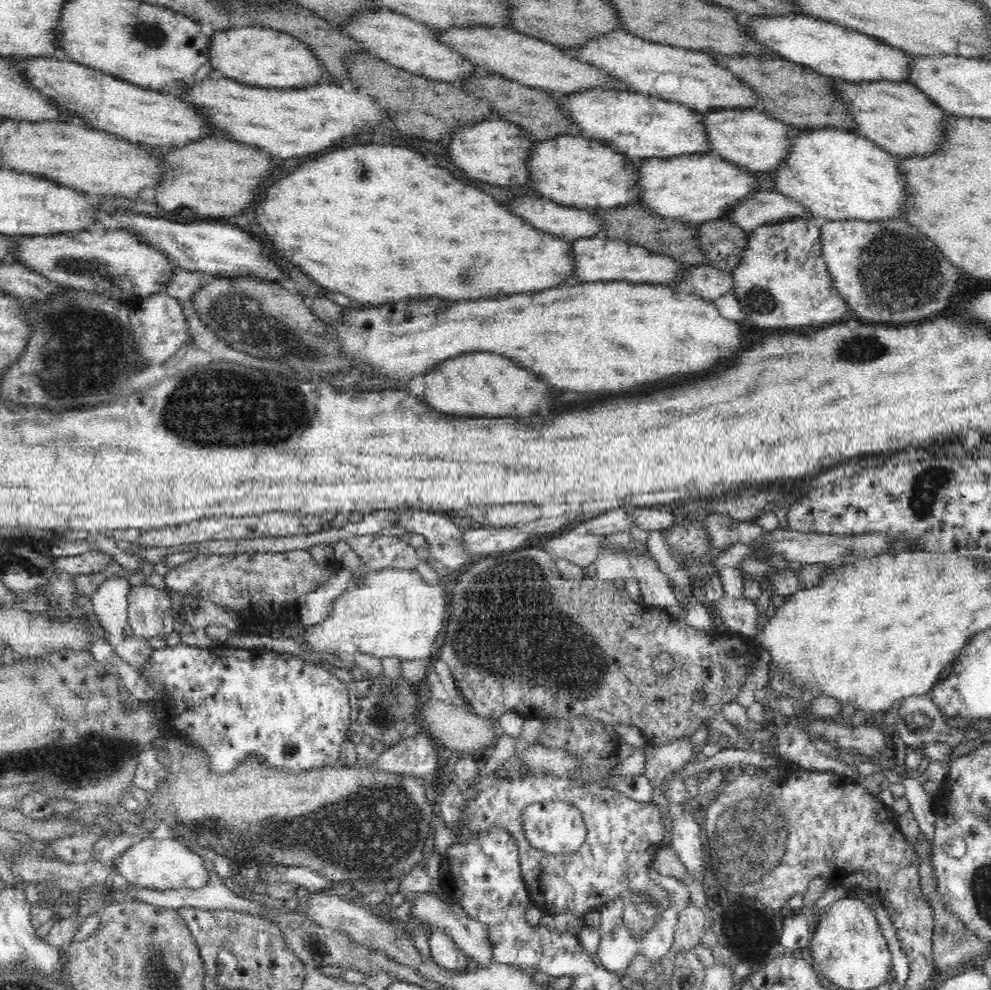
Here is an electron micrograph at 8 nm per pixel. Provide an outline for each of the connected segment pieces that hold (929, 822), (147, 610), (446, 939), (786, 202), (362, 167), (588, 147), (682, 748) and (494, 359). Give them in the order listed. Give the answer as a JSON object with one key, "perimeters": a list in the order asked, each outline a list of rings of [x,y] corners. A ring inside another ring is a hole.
{"perimeters":[[[[908,777],[902,780],[905,787],[910,810],[915,820],[919,823],[919,832],[925,836],[934,850],[934,833],[936,830],[934,822],[934,811],[932,808],[932,792],[926,792],[916,777]]],[[[135,581],[129,592],[128,631],[145,639],[163,636],[164,616],[175,609],[166,590]]],[[[435,924],[424,925],[428,934],[431,957],[444,968],[458,972],[467,967],[468,956],[456,946],[454,939],[445,931],[445,928]]],[[[776,190],[754,193],[749,199],[736,205],[727,220],[735,222],[744,231],[752,232],[764,225],[794,217],[802,217],[806,220],[814,219],[814,222],[819,222],[820,225],[826,221],[819,220],[818,216],[804,208],[801,202]]],[[[352,146],[352,148],[338,148],[334,152],[326,152],[324,156],[318,156],[316,160],[304,162],[298,170],[288,174],[286,178],[274,180],[264,192],[262,202],[254,204],[254,210],[258,214],[258,222],[262,224],[268,242],[272,244],[276,256],[294,262],[300,266],[314,282],[320,286],[326,286],[334,292],[342,292],[342,295],[350,300],[357,301],[364,306],[382,306],[396,302],[410,302],[410,300],[428,300],[428,296],[438,296],[447,301],[474,301],[478,298],[498,298],[502,294],[518,294],[518,292],[536,292],[536,290],[548,290],[554,286],[560,286],[566,280],[572,280],[576,274],[576,257],[574,257],[574,242],[560,239],[552,233],[546,234],[542,230],[532,228],[526,224],[520,216],[514,216],[508,208],[496,204],[496,200],[486,194],[480,188],[472,188],[466,182],[458,180],[450,170],[440,166],[430,166],[430,160],[414,150],[400,148],[400,146]]],[[[562,135],[539,142],[529,158],[529,186],[536,194],[551,198],[564,206],[578,209],[615,209],[641,200],[643,186],[639,184],[639,162],[642,158],[627,158],[613,144],[580,135]]],[[[692,736],[680,737],[666,746],[647,744],[645,776],[651,782],[658,779],[664,782],[672,773],[684,768],[698,755],[690,741],[693,741]]],[[[488,351],[466,352],[442,360],[424,376],[424,384],[426,390],[419,399],[446,416],[534,416],[542,404],[552,406],[550,396],[556,394],[555,387],[540,382],[534,372],[516,366],[511,358]]]]}

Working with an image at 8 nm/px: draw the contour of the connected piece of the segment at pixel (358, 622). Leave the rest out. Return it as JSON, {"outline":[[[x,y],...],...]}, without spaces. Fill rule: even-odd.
{"outline":[[[393,568],[382,569],[379,571],[372,571],[368,573],[361,582],[361,585],[355,586],[355,582],[350,582],[350,587],[344,593],[342,593],[334,603],[331,615],[320,624],[311,625],[307,635],[301,640],[300,643],[306,649],[309,649],[311,652],[315,653],[334,653],[337,654],[352,654],[354,655],[356,652],[365,653],[377,658],[386,658],[386,656],[399,656],[400,658],[409,659],[409,660],[418,660],[418,659],[428,659],[432,656],[432,648],[434,648],[434,644],[436,644],[436,640],[438,640],[438,634],[442,632],[442,628],[446,626],[446,614],[449,608],[449,600],[447,599],[447,594],[444,591],[444,585],[442,582],[439,584],[434,584],[430,586],[424,582],[422,575],[415,570],[398,570]]]}

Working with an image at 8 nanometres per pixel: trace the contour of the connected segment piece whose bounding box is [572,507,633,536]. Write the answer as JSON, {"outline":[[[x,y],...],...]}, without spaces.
{"outline":[[[618,508],[612,512],[605,512],[588,521],[577,524],[572,528],[578,534],[598,534],[608,536],[614,532],[629,531],[633,520],[629,518],[628,508]]]}

